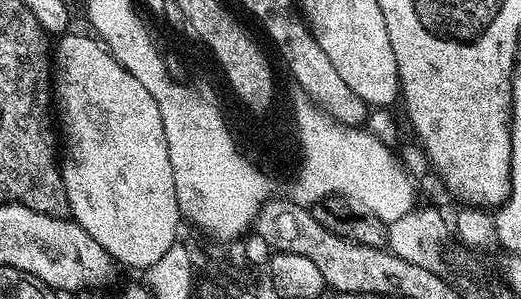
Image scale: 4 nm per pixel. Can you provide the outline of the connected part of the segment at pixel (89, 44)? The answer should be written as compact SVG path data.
M74 32L61 34L52 49L52 97L60 122L60 145L64 150L60 168L64 191L68 191L70 217L84 227L84 231L88 231L88 235L92 235L92 239L96 239L119 266L144 271L156 263L179 236L176 183L168 159L160 107L140 84L140 79L110 54L101 40Z

